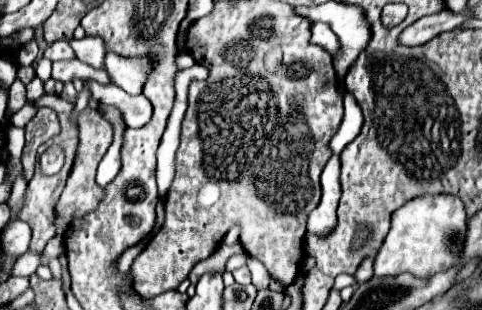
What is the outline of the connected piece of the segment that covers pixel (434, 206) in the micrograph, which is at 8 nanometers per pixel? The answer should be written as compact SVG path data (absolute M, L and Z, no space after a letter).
M424 195L408 201L392 215L392 227L374 259L374 277L394 277L412 273L430 277L460 263L466 241L466 213L456 195Z

